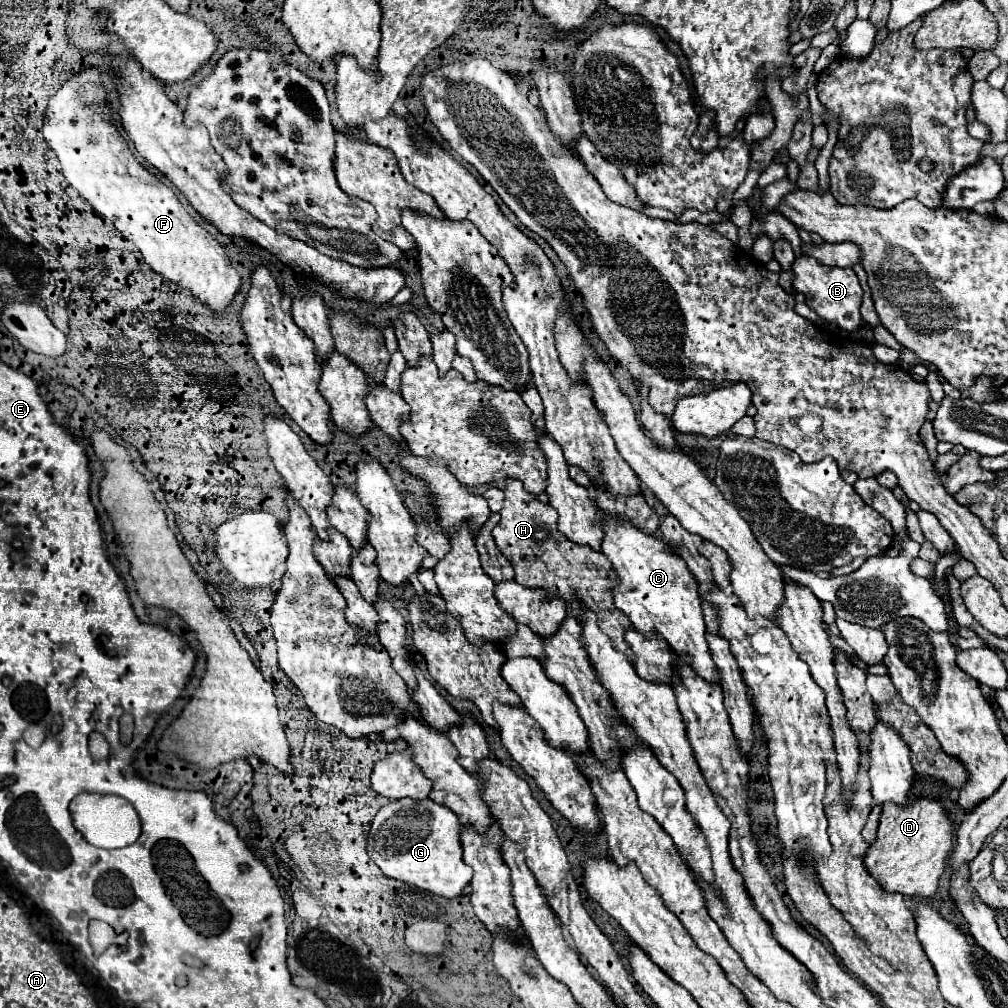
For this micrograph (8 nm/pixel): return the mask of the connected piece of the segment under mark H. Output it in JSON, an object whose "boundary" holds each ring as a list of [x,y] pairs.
{"boundary":[[[506,479],[504,483],[504,505],[500,511],[502,519],[494,527],[492,535],[498,549],[512,563],[516,581],[524,587],[542,587],[550,595],[566,599],[566,603],[570,603],[576,593],[582,605],[598,615],[598,625],[612,639],[614,647],[622,653],[628,653],[624,631],[630,627],[630,619],[626,619],[626,615],[622,615],[614,607],[610,595],[614,573],[608,559],[598,551],[594,553],[588,545],[574,545],[570,539],[566,539],[558,531],[558,515],[554,513],[554,509],[548,503],[542,503],[534,495],[526,493],[522,481]]]}

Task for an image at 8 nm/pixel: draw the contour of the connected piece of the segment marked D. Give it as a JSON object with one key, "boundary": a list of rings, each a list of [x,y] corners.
{"boundary":[[[916,797],[906,805],[884,803],[878,827],[878,839],[866,851],[868,871],[886,891],[898,891],[908,897],[930,897],[938,889],[946,859],[954,847],[954,823],[938,799]]]}

